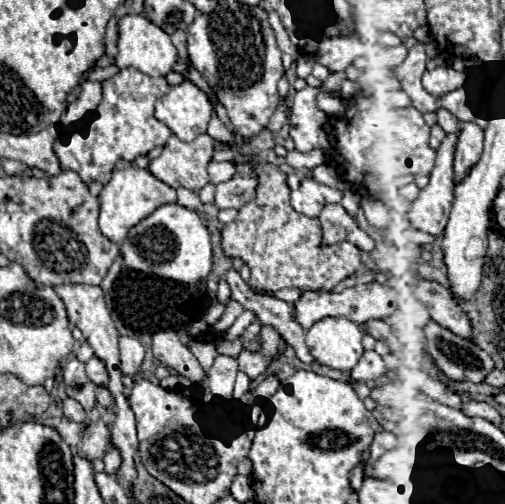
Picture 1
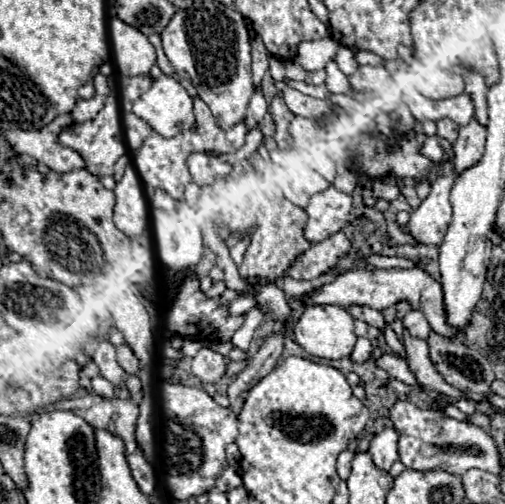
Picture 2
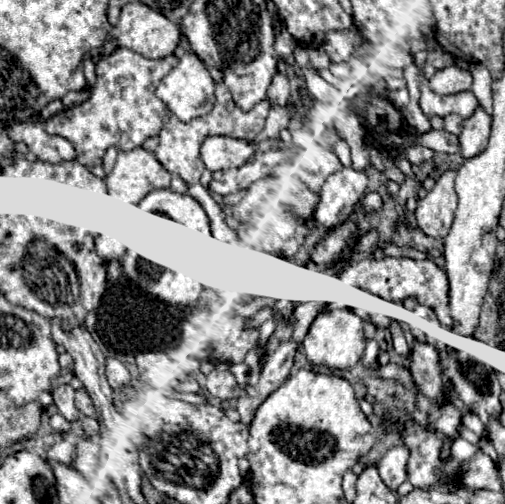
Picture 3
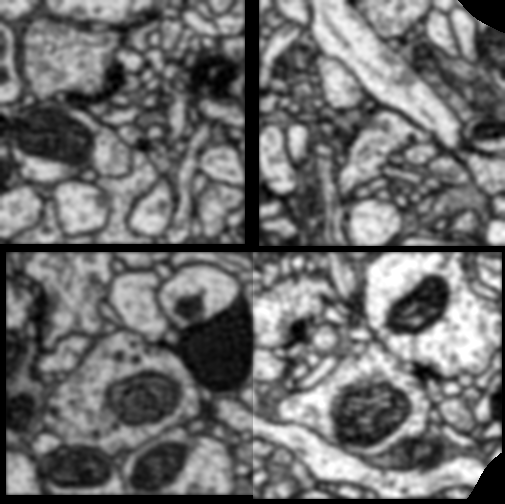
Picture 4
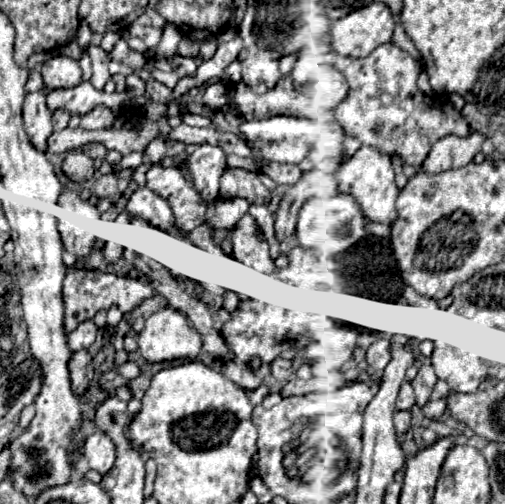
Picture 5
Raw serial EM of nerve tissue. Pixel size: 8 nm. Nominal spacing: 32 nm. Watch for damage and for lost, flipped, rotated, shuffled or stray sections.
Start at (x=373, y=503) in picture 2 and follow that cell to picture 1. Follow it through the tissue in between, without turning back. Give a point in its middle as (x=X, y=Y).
(x=383, y=503)

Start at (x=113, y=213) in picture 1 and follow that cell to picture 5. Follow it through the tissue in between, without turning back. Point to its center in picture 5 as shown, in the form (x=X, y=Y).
(x=368, y=177)

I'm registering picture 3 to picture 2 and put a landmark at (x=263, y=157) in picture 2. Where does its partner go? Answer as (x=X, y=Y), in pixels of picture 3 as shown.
(x=282, y=138)

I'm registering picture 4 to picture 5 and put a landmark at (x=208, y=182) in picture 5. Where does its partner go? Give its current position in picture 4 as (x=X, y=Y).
(x=233, y=176)

